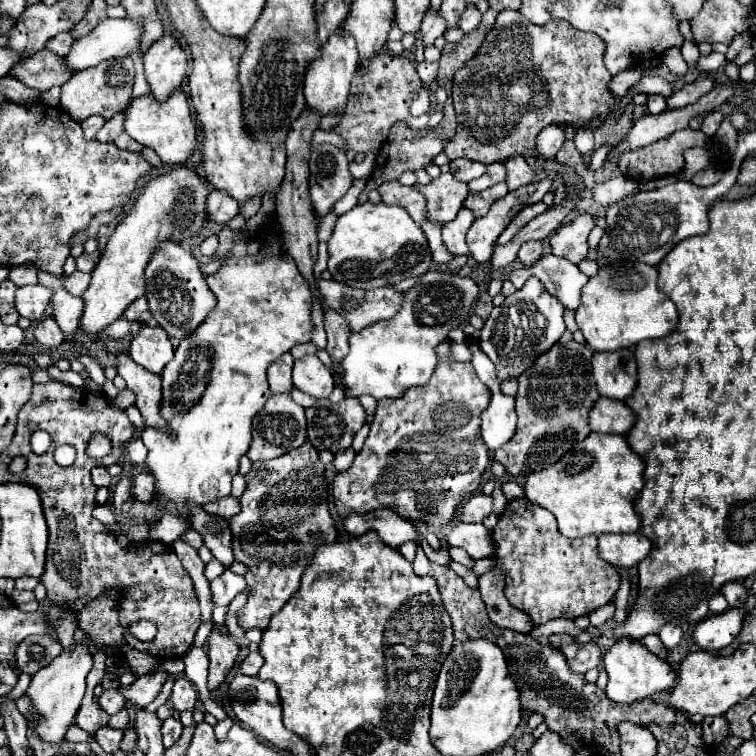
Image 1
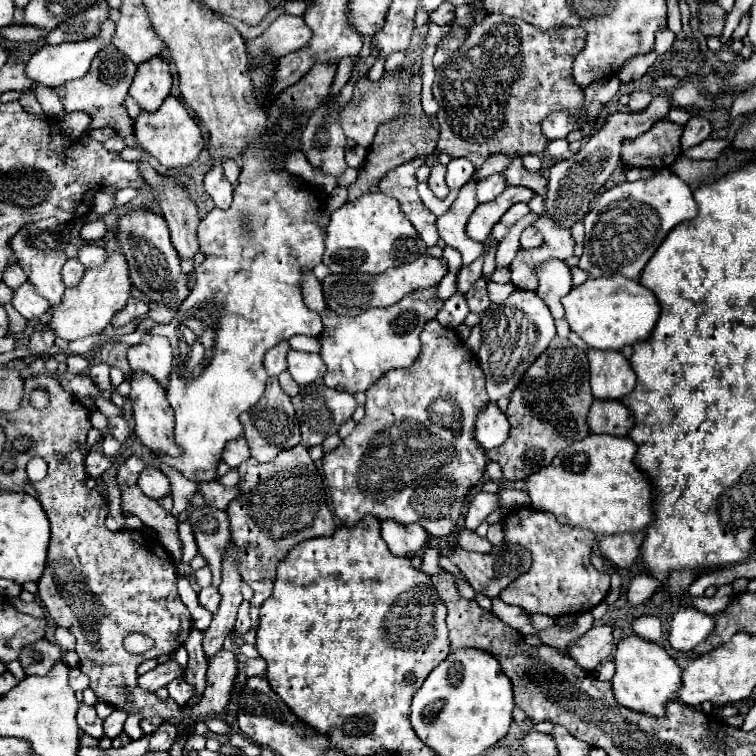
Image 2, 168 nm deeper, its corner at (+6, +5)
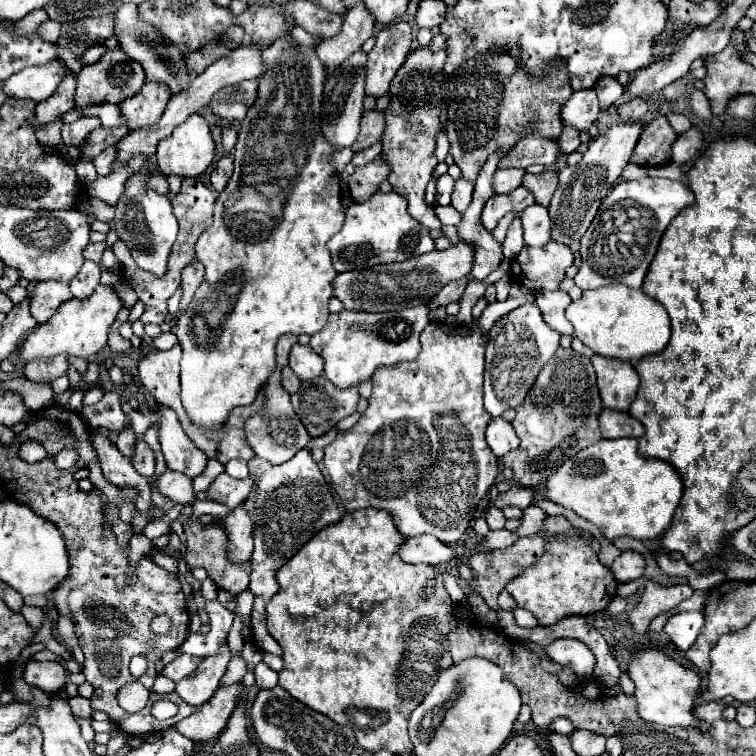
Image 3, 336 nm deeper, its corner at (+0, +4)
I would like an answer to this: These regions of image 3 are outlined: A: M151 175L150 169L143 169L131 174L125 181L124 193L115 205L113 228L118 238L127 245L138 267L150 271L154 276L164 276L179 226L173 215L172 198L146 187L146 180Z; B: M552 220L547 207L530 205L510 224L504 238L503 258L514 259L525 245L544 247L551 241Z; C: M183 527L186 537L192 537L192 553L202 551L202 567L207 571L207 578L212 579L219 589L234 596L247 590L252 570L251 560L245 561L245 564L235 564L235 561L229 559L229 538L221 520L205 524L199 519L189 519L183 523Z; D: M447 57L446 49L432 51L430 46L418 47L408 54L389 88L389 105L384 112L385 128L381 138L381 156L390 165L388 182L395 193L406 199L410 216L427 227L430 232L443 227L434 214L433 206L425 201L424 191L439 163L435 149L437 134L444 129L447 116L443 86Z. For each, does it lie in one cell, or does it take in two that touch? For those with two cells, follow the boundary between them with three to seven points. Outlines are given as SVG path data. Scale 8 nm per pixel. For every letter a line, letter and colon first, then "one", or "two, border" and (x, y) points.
A: one
B: two, border (519, 217), (522, 231), (525, 244)
C: one
D: one

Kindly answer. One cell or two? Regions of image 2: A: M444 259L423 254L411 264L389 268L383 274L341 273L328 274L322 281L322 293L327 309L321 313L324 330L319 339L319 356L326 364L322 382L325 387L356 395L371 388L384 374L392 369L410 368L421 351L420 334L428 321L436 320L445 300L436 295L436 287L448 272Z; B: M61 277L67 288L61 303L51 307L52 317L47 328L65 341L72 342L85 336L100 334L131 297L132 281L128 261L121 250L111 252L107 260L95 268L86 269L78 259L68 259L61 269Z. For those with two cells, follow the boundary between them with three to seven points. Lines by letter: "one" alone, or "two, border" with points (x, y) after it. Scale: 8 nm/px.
A: two, border (436, 286), (410, 291), (396, 303), (369, 307), (355, 315), (337, 314), (327, 308)
B: two, border (86, 269), (78, 283), (67, 288)

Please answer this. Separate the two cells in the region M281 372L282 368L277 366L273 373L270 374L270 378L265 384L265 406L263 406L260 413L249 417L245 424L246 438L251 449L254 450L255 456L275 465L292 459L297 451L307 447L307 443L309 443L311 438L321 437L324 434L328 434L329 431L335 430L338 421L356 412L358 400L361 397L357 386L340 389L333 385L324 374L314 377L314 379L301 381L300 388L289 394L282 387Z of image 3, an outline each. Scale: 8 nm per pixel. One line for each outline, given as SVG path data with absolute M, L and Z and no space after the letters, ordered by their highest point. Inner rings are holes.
M275 367L265 384L265 406L260 413L249 417L245 424L248 444L255 456L278 465L294 457L297 451L305 449L311 440L304 424L300 422L290 402L290 394L282 387L282 368Z
M323 374L319 375L319 377L314 377L314 379L301 381L300 388L290 394L290 402L296 412L296 416L304 424L306 432L310 434L311 438L315 438L335 430L338 421L356 412L360 397L357 386L340 389L333 385Z

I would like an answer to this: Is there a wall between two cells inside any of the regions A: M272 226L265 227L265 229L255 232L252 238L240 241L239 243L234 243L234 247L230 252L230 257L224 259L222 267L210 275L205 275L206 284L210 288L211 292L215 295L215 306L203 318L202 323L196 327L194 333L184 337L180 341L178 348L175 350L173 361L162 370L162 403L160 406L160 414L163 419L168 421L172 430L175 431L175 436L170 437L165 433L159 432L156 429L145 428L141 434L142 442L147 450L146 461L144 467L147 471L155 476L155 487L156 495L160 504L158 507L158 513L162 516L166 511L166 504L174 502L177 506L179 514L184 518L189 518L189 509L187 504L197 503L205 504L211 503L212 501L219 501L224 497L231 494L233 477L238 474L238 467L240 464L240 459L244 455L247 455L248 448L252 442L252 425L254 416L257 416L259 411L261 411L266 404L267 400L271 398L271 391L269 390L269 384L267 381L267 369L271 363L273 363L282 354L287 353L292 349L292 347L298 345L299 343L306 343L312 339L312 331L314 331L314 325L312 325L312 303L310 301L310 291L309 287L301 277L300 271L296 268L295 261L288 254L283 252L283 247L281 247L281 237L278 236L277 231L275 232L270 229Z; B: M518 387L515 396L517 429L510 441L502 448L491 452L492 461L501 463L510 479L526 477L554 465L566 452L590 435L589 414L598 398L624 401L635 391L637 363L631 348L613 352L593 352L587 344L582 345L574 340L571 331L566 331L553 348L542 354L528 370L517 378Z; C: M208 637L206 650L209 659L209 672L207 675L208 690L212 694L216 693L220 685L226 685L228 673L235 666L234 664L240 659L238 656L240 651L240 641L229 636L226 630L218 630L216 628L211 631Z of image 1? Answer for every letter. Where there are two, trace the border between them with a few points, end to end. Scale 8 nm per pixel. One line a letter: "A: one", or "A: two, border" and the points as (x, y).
A: one
B: two, border (593, 352), (590, 366), (594, 384), (600, 395)
C: one

